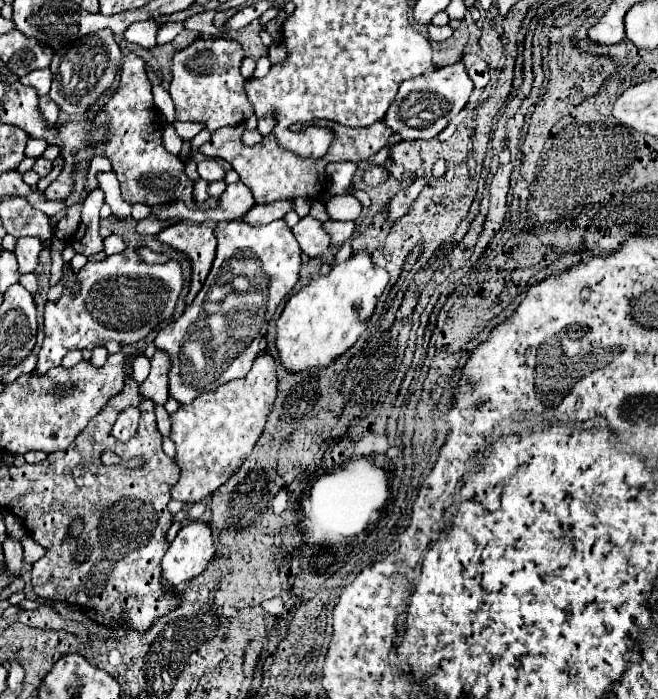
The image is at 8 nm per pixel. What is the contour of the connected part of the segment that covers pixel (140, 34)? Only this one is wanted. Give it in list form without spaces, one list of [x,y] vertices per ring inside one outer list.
[[[153,20],[135,22],[135,24],[131,24],[131,26],[125,30],[123,38],[125,38],[127,42],[131,42],[131,44],[139,44],[139,46],[143,46],[143,48],[153,48],[153,46],[155,46],[157,28],[159,28],[159,24],[153,22]]]

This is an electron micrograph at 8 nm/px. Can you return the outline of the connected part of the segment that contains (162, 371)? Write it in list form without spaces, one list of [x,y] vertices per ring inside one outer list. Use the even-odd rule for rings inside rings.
[[[155,350],[151,358],[149,378],[141,386],[141,394],[151,398],[155,404],[167,402],[167,368],[171,368],[171,360],[167,360],[167,352]]]

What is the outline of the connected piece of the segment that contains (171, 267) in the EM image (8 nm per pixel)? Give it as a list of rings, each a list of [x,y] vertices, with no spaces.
[[[127,248],[121,254],[107,256],[105,260],[87,262],[77,272],[77,280],[77,294],[67,292],[65,288],[57,302],[45,304],[45,340],[39,350],[37,374],[45,374],[49,368],[59,366],[71,348],[93,348],[103,344],[109,354],[113,354],[123,346],[145,338],[157,324],[171,318],[183,286],[181,268],[175,260],[149,266],[137,258],[135,248]]]

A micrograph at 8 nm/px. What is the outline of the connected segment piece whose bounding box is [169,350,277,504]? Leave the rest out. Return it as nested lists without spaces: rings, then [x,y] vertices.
[[[263,350],[263,354],[255,358],[255,364],[245,378],[231,380],[211,392],[203,392],[191,404],[181,404],[179,410],[171,414],[169,436],[175,442],[175,462],[179,462],[181,468],[181,476],[171,488],[171,498],[185,504],[195,504],[225,484],[259,442],[275,398],[275,358]]]

